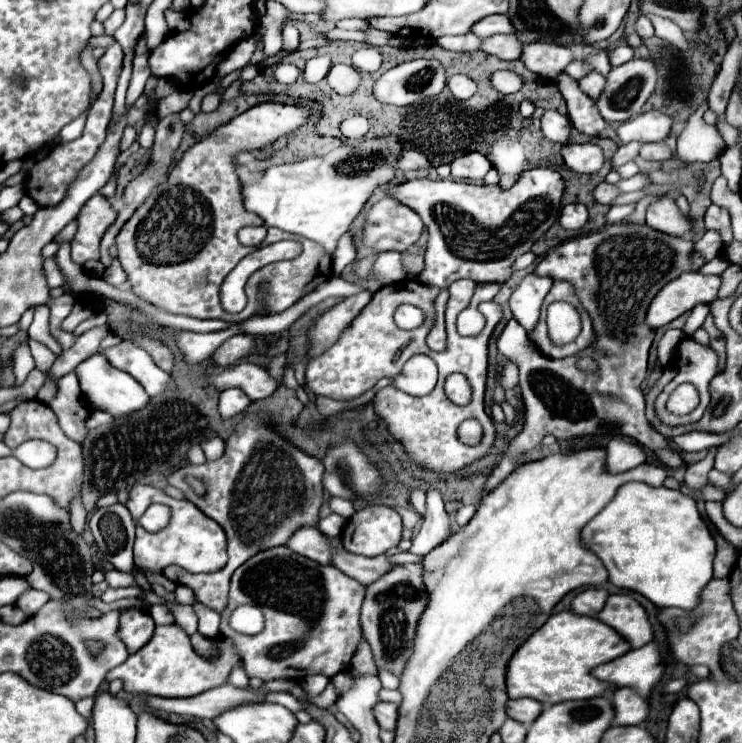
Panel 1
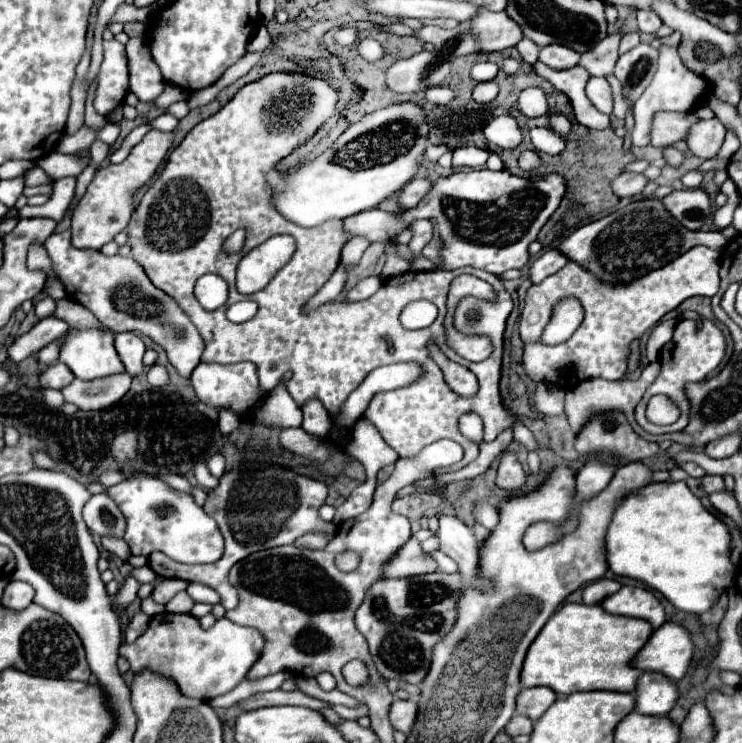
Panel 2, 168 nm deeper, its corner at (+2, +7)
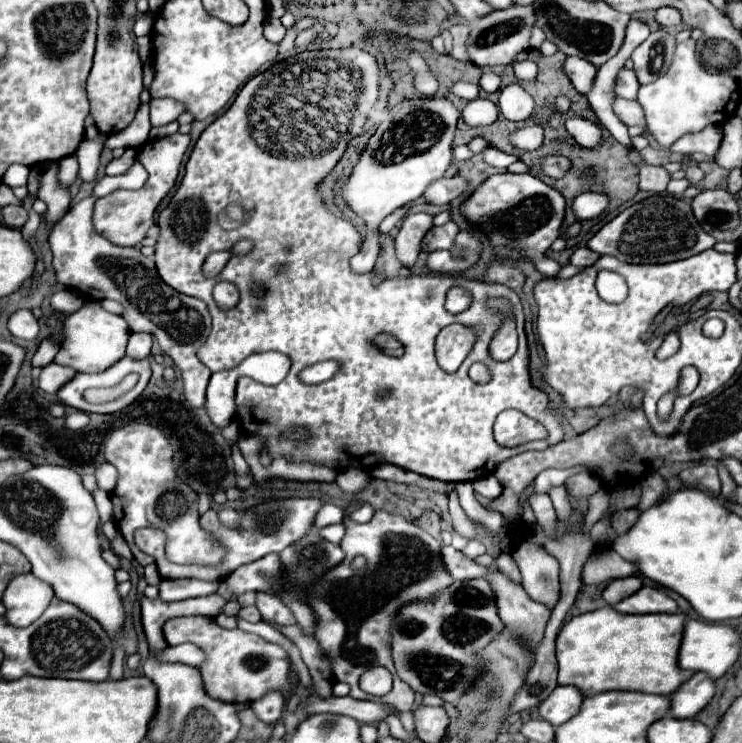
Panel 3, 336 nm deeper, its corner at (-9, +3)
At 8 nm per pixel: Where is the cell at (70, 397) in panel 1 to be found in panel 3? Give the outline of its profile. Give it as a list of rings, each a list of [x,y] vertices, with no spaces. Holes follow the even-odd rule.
[[[49,363],[47,367],[41,369],[39,389],[45,391],[45,393],[55,393],[73,375],[75,375],[75,371],[71,371],[71,367],[63,367],[63,365],[57,365],[57,363]]]

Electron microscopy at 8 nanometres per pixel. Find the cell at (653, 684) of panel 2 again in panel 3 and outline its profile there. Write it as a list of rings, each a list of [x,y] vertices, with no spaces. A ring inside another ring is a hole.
[[[699,671],[671,695],[671,715],[675,719],[695,717],[715,695],[715,681]]]

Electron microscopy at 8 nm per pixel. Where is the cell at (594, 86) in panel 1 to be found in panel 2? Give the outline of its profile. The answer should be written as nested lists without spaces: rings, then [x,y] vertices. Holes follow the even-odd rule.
[[[590,77],[588,85],[586,85],[586,93],[590,97],[590,101],[606,115],[612,113],[612,93],[610,93],[610,85],[604,77]]]

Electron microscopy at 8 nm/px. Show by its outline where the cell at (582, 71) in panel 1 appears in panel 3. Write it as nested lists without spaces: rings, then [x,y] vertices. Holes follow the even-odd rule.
[[[623,69],[617,77],[617,87],[615,87],[615,93],[621,97],[621,99],[631,99],[635,101],[637,99],[637,89],[639,89],[639,81],[635,77],[633,71],[629,69]]]

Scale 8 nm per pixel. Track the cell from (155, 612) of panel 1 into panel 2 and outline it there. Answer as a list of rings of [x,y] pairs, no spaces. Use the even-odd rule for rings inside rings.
[[[168,579],[168,581],[164,581],[164,583],[160,583],[160,585],[156,585],[154,587],[154,591],[152,591],[152,599],[156,601],[156,603],[168,603],[168,599],[172,599],[174,597],[174,593],[178,593],[178,591],[182,591],[182,589],[186,589],[186,581],[182,581],[182,579]]]

